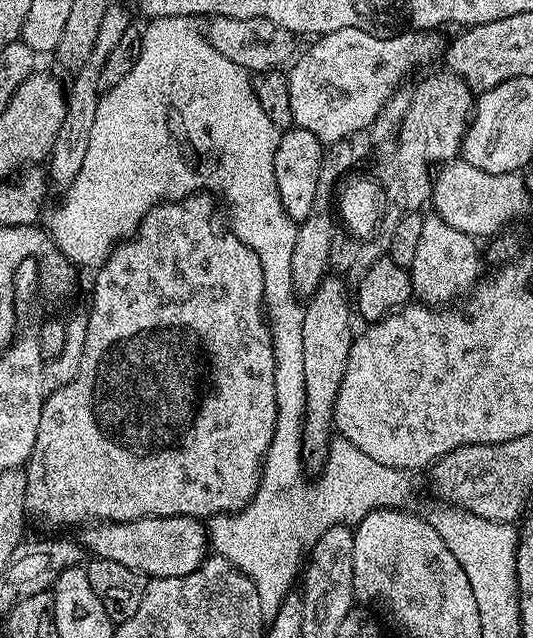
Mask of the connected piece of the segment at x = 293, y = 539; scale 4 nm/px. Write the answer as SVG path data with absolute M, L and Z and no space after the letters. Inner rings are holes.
M191 17L154 18L147 24L149 26L143 27L142 30L144 39L142 40L142 48L134 68L130 68L130 72L126 72L126 76L119 84L111 87L107 92L101 93L94 117L94 126L90 133L89 148L86 150L85 163L82 164L77 178L63 191L62 196L64 196L64 199L61 200L60 207L52 214L50 237L56 243L56 249L69 262L80 268L83 268L83 266L99 268L112 255L119 242L123 242L124 239L132 236L137 226L140 225L140 221L146 216L146 212L150 212L155 206L159 206L161 202L177 202L180 198L191 198L193 194L211 192L213 195L221 194L224 197L224 202L228 205L229 223L227 222L227 225L230 227L233 236L238 240L242 240L242 244L246 244L258 256L258 260L262 264L262 276L264 277L264 309L267 317L270 319L272 328L272 347L274 348L274 364L276 365L274 368L274 400L278 408L278 416L276 417L274 436L270 440L270 448L266 452L260 467L260 483L256 489L256 494L243 510L238 510L231 514L217 514L215 518L211 519L210 546L219 557L225 558L226 561L234 564L241 570L254 584L254 588L258 588L258 600L262 600L262 616L265 620L270 620L276 615L278 608L284 603L285 598L293 593L292 581L295 578L297 581L298 575L302 570L302 563L306 558L306 551L309 549L310 544L316 541L316 537L322 532L326 532L331 526L345 525L355 527L356 523L361 522L372 510L400 508L408 504L404 502L408 502L412 498L413 475L407 470L386 468L386 464L378 464L378 460L373 460L372 457L366 456L366 452L362 452L362 448L354 448L354 444L350 444L345 438L336 436L329 441L328 457L319 471L319 473L321 472L320 479L312 483L308 483L304 479L304 470L306 471L306 463L304 461L306 372L304 371L302 361L302 324L306 306L303 301L295 302L294 299L288 298L288 286L291 287L293 285L292 257L294 256L294 240L296 239L296 227L298 224L282 208L282 200L278 196L278 184L274 180L274 158L278 152L281 131L272 123L270 116L266 116L266 112L262 112L262 104L258 104L258 96L254 96L252 91L252 74L247 70L243 70L238 64L234 64L234 60L226 60L226 56L222 56L222 52L218 52L218 48L214 48L211 41L205 35L204 38L200 35L199 28L195 26L197 23Z

